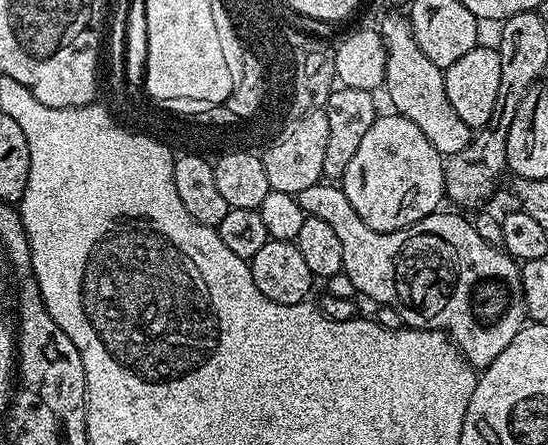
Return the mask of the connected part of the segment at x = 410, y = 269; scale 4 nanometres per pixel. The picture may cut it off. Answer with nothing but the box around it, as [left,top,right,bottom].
[295,183,527,371]

